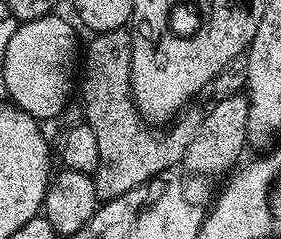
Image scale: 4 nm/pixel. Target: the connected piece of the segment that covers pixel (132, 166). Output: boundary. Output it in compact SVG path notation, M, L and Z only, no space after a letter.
M120 27L114 31L94 34L92 38L89 48L83 51L79 101L85 106L84 123L91 129L91 133L95 133L95 142L99 145L99 165L92 177L97 198L104 201L123 197L123 193L143 185L164 171L176 168L184 160L187 145L191 145L191 137L195 137L199 129L202 112L186 110L168 129L154 129L133 100L132 34L125 27Z

